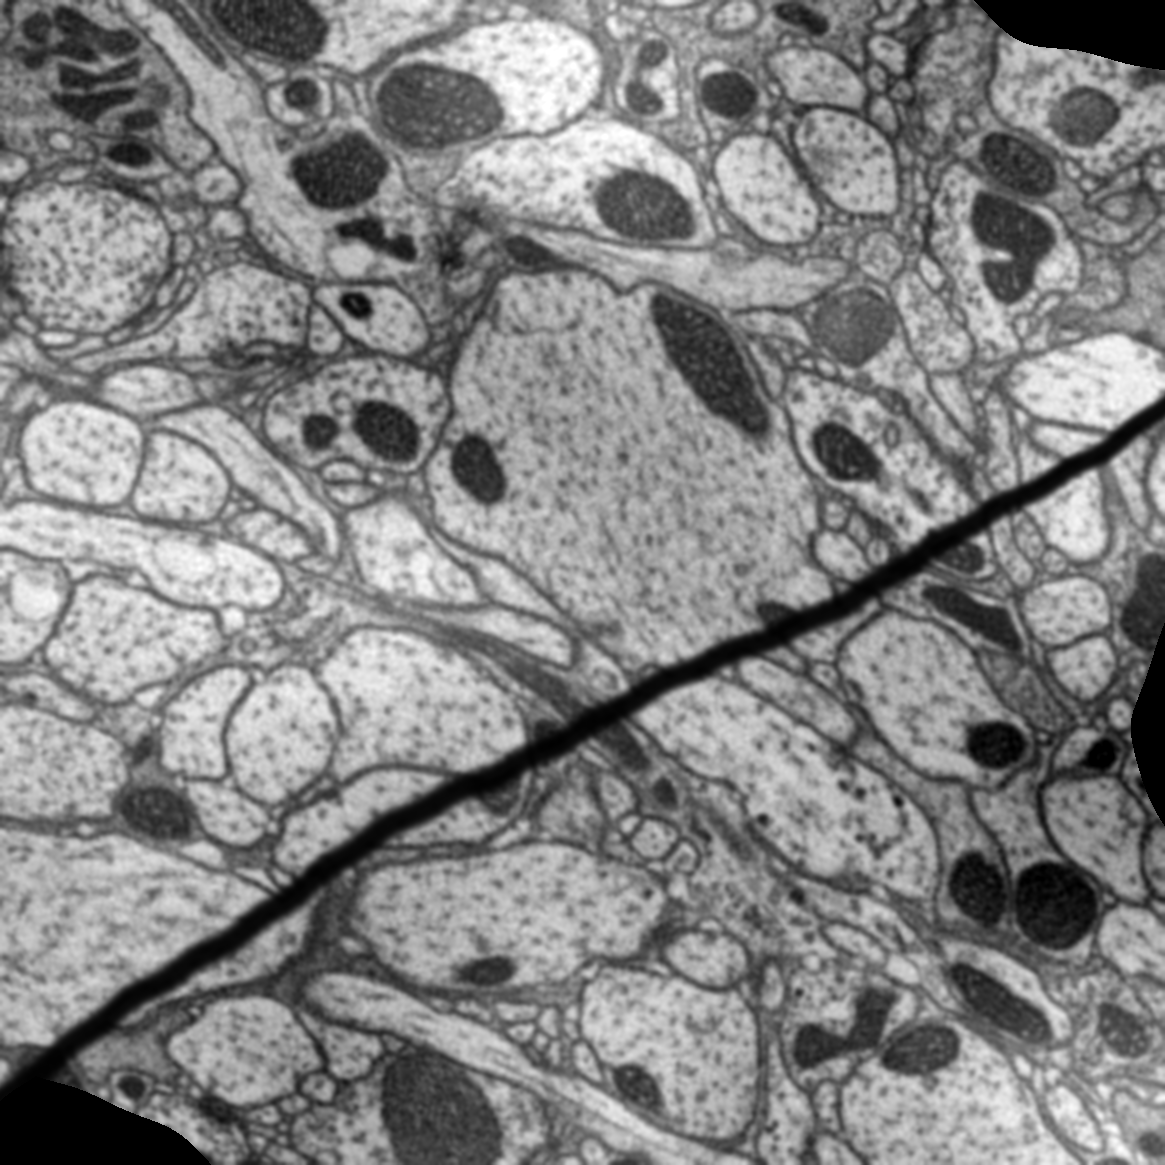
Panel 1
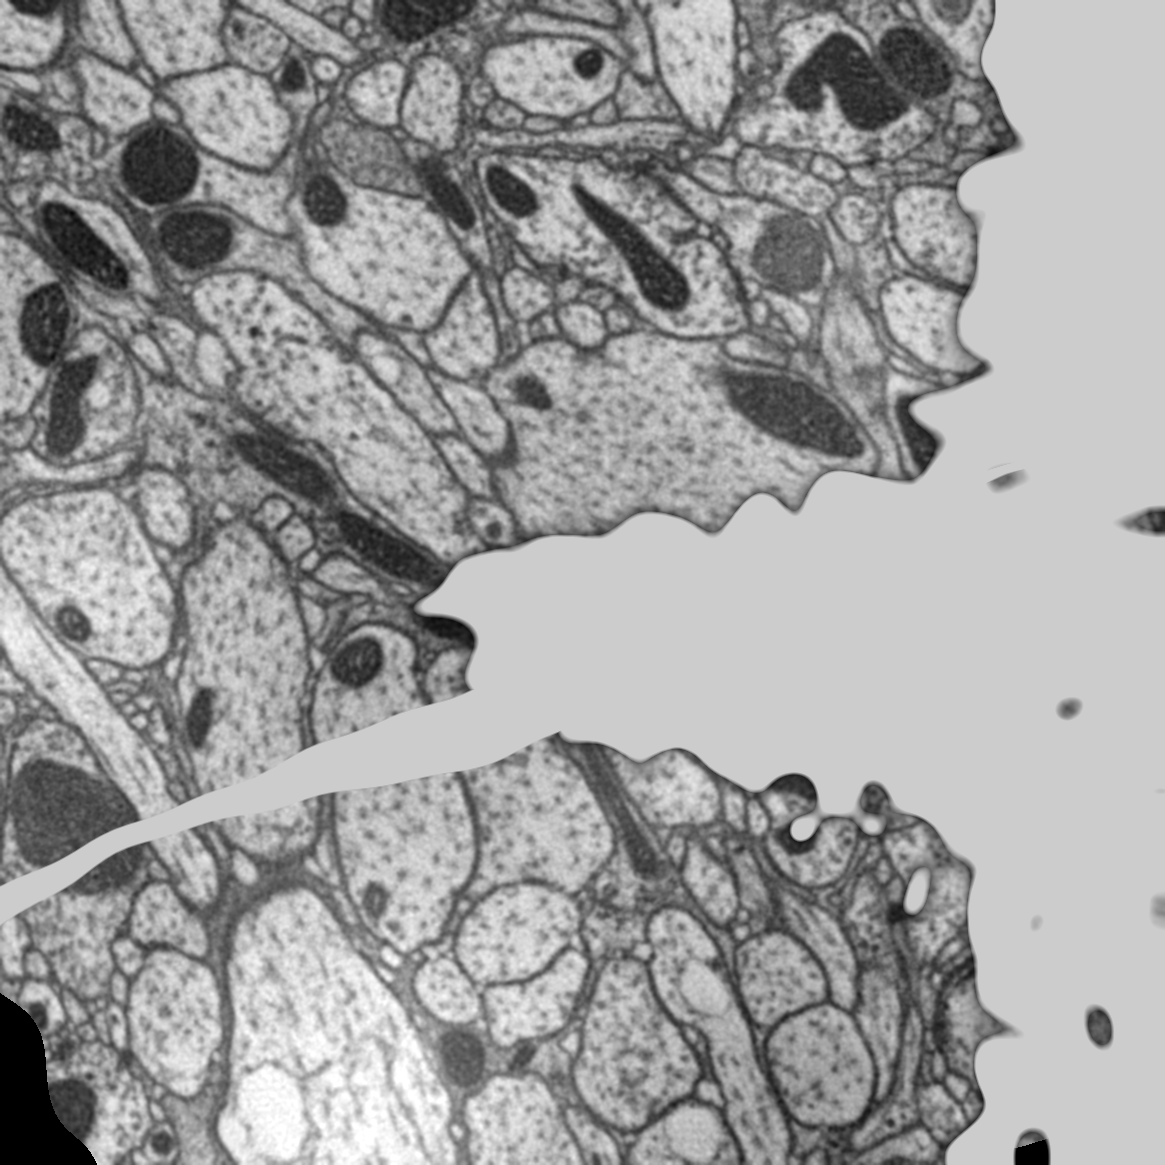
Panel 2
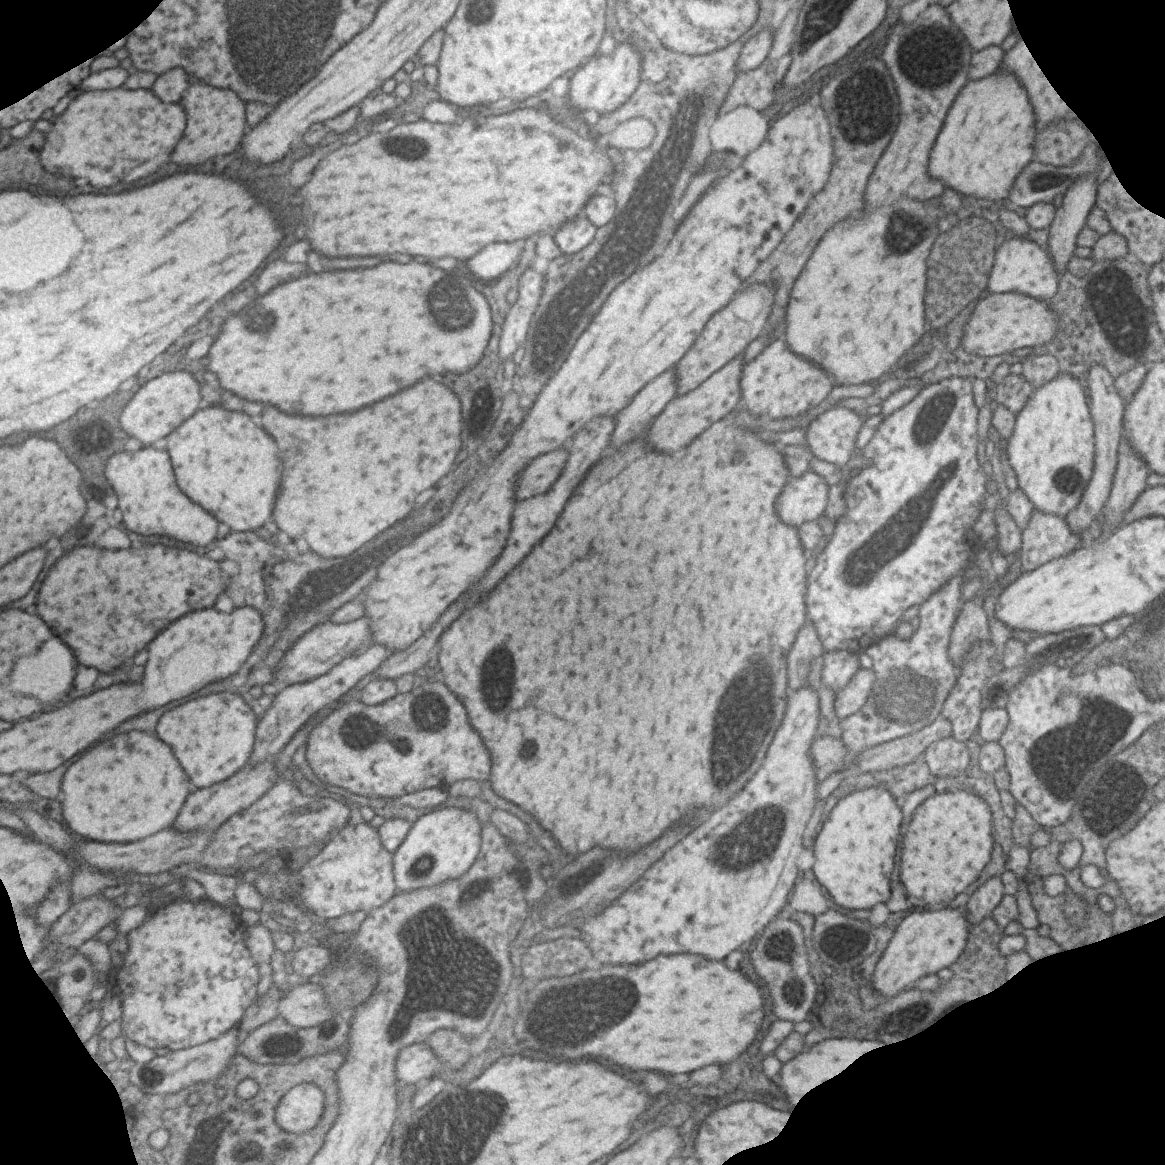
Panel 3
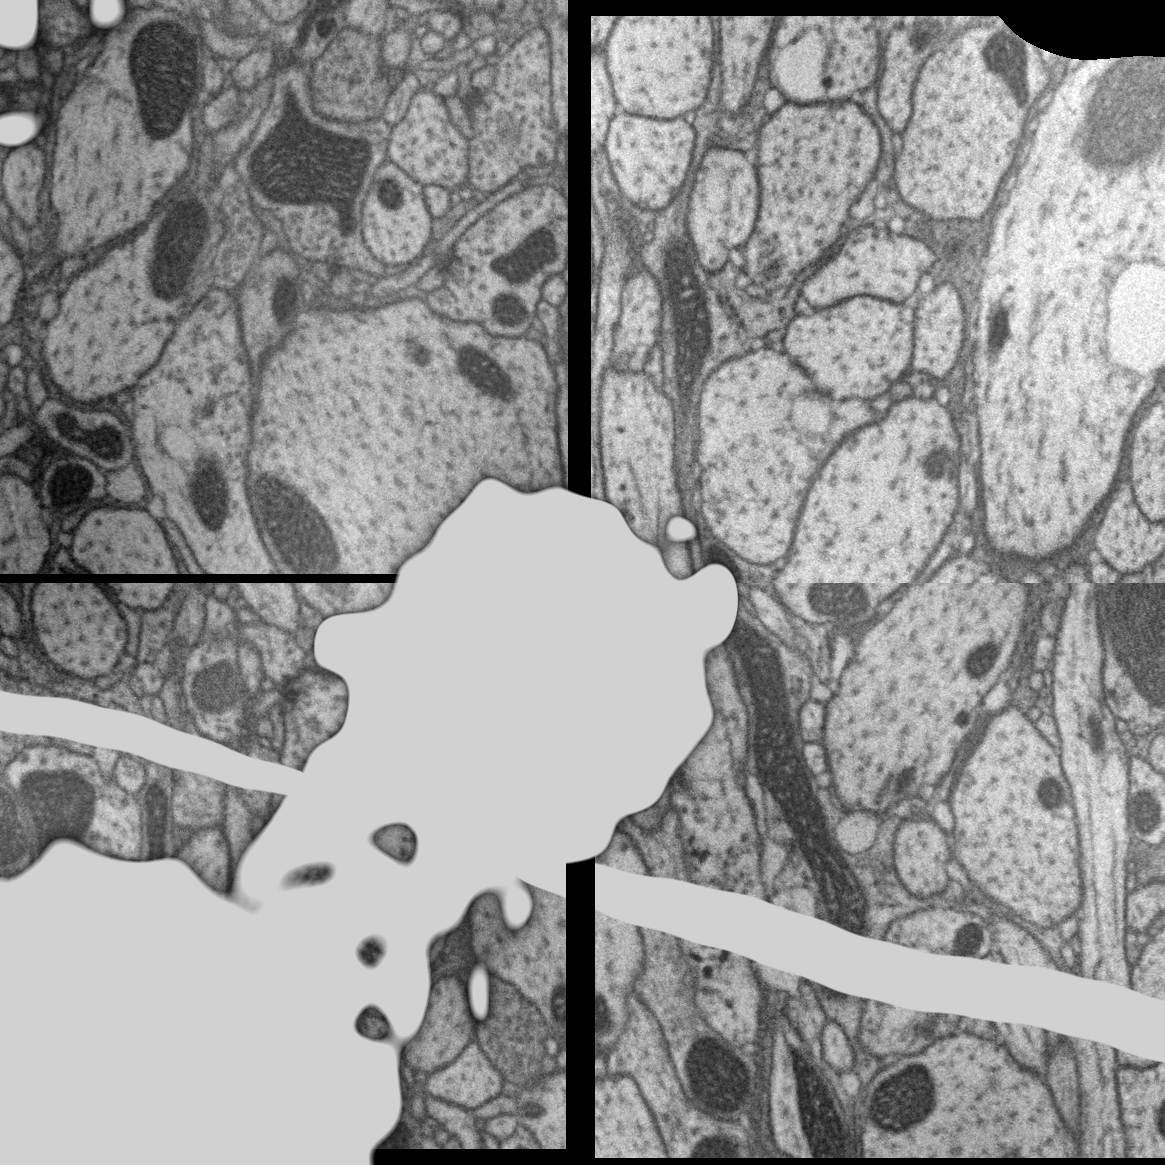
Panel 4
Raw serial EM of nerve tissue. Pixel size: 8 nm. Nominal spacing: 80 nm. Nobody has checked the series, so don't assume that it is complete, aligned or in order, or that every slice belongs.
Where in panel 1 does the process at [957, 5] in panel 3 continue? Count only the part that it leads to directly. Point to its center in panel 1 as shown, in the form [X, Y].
[1137, 942]

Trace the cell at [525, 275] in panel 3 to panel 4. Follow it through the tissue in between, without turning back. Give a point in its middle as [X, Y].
[771, 612]

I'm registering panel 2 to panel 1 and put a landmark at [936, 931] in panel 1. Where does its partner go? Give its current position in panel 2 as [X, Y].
[156, 284]

